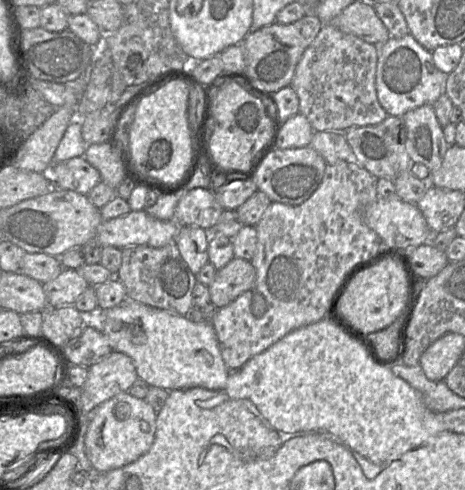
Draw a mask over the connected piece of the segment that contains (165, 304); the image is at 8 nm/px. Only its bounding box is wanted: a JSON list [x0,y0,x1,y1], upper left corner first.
[116,243,197,315]

